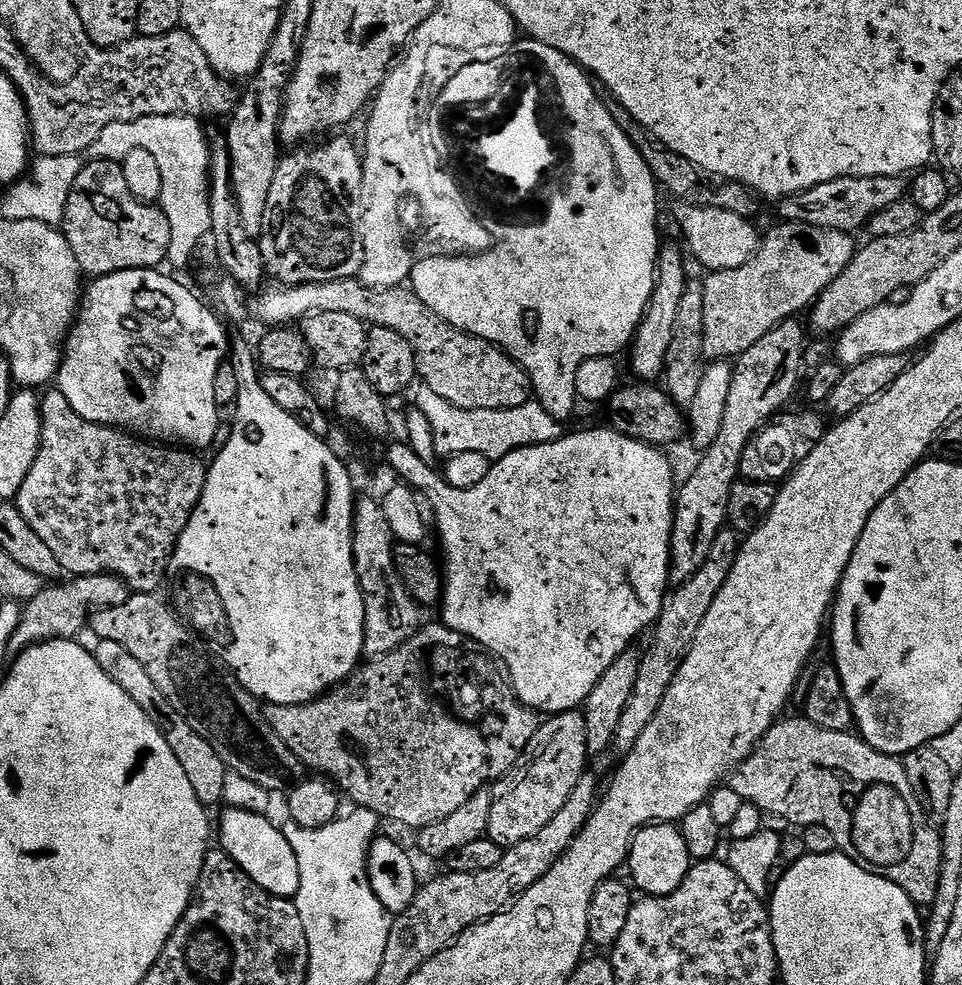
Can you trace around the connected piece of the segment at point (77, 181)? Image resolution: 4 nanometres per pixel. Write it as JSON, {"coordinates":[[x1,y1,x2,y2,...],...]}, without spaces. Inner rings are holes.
{"coordinates":[[89,159,88,168,84,168,72,180,68,188,68,197,64,200,64,228,62,235,72,251,77,269,88,278,108,276,112,272,121,272,131,268,156,268,159,260,166,256,166,225,161,213,151,203,141,202,127,191,112,188,107,192,96,185,96,172,104,172,110,166,107,159]]}

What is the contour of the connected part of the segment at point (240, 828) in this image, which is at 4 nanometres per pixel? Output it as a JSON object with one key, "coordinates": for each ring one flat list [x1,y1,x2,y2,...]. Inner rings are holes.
{"coordinates":[[225,807,223,811,224,813,220,816,221,846,219,845,219,847,223,849,226,856,226,851,228,851,227,859,270,895,285,898,295,897,300,885,298,862,283,831,279,827,275,828,267,820,267,815,247,812,241,808]]}

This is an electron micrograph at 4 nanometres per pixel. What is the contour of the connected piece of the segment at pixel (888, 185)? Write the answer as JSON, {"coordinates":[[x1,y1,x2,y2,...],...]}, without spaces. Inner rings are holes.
{"coordinates":[[898,176,834,178,830,182,795,192,792,196,785,196,778,204,779,219,789,224,809,224,852,234,855,233,855,228,863,229,875,212,880,212,891,204,901,203,901,200,902,180]]}

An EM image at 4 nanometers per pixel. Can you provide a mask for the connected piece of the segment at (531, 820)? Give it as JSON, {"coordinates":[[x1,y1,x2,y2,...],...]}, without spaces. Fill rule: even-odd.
{"coordinates":[[573,710,549,715,545,720,548,721,545,724,543,721,533,731,532,739,526,745,527,751,532,753,500,778,496,789,490,792,492,805,486,836,505,850,545,828,554,814,568,801,573,786,585,771,584,756,589,755,589,731,584,724,583,715]]}

